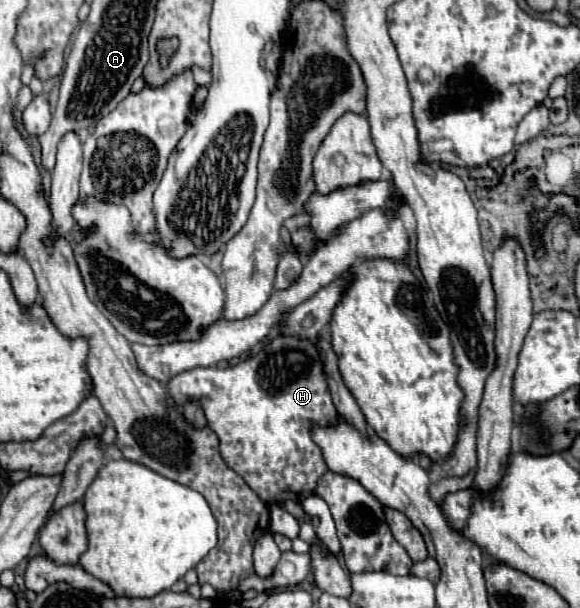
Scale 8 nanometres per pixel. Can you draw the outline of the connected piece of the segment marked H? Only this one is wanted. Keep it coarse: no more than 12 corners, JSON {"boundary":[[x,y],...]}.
{"boundary":[[278,336],[166,384],[200,402],[228,468],[266,502],[328,470],[336,408],[316,344]]}

